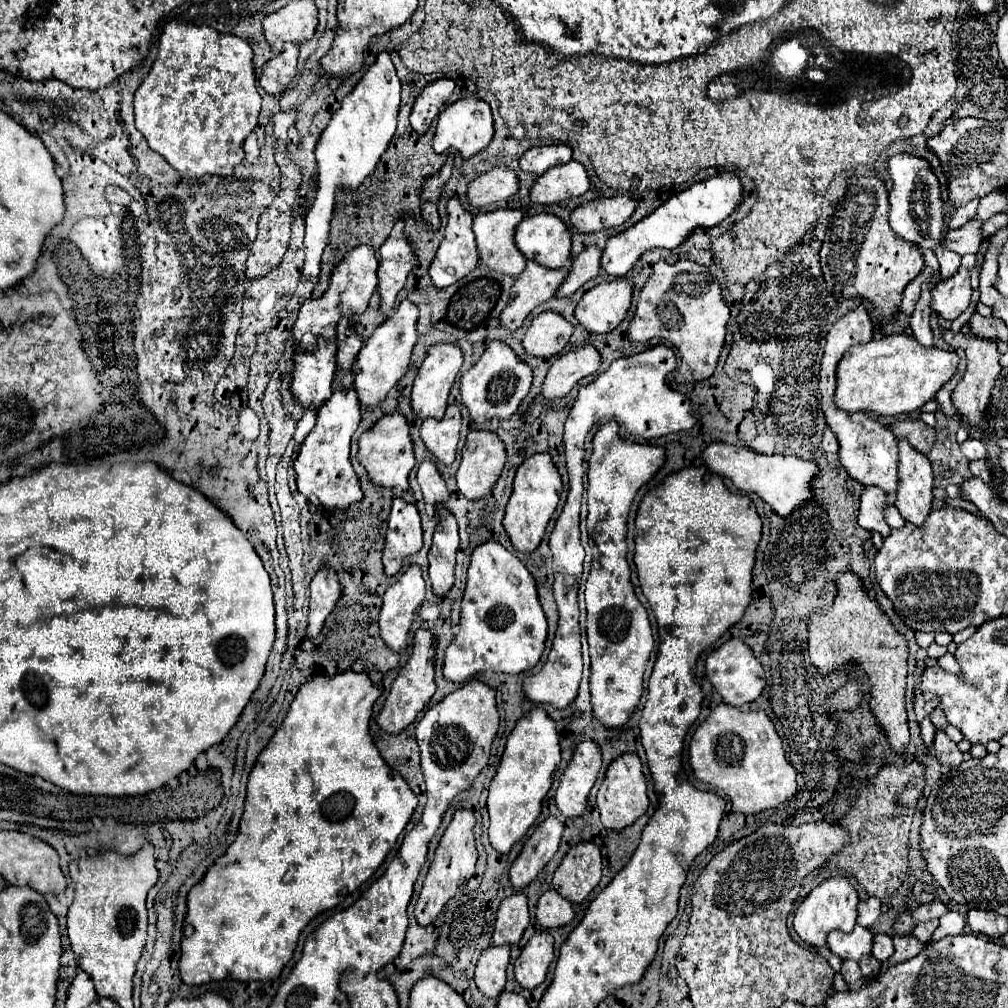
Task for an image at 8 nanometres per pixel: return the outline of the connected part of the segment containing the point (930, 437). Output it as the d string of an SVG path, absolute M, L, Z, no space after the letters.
M900 421L894 423L890 429L898 439L908 439L910 445L924 455L928 455L934 443L934 429L922 421Z

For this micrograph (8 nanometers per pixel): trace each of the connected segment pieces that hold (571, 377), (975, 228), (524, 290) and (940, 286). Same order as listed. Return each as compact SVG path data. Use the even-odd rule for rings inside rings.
M592 345L580 347L576 351L568 351L562 357L558 357L550 365L548 375L544 379L544 385L542 385L544 399L546 401L564 399L580 379L598 371L600 361L602 357L598 349L594 349Z
M968 221L964 227L958 227L958 229L948 229L946 231L946 237L950 239L948 241L948 247L954 249L956 253L976 253L978 247L982 245L982 225L984 221Z
M528 261L526 269L512 285L512 301L500 315L500 325L508 331L516 331L518 327L522 327L526 315L534 307L548 301L556 293L566 275L568 267L546 269L536 261Z
M962 255L960 269L948 277L940 279L932 289L932 311L944 319L954 321L964 313L972 301L971 273L976 265L976 255Z

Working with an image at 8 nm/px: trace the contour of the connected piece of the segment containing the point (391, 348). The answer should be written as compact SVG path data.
M402 301L392 317L388 317L374 333L372 337L362 345L356 363L352 367L354 375L354 389L358 393L358 401L364 409L376 407L384 401L388 391L404 377L410 365L412 347L416 343L416 319L418 309L410 301Z

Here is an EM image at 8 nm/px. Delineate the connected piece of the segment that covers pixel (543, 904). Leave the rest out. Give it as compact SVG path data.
M554 889L546 891L536 905L536 921L542 929L556 929L564 927L574 919L572 915L572 903L564 897L560 897Z

